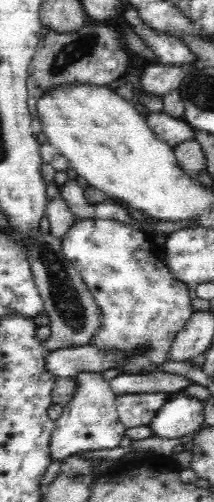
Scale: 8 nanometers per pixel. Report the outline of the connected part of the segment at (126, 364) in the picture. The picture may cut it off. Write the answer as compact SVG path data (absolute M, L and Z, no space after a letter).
M101 217L80 218L74 221L60 240L64 257L79 272L101 313L100 327L90 338L89 344L98 351L120 353L122 362L116 368L124 374L151 373L170 361L170 347L195 310L187 285L174 279L169 269L158 258L153 236L138 229L134 230L120 221Z

